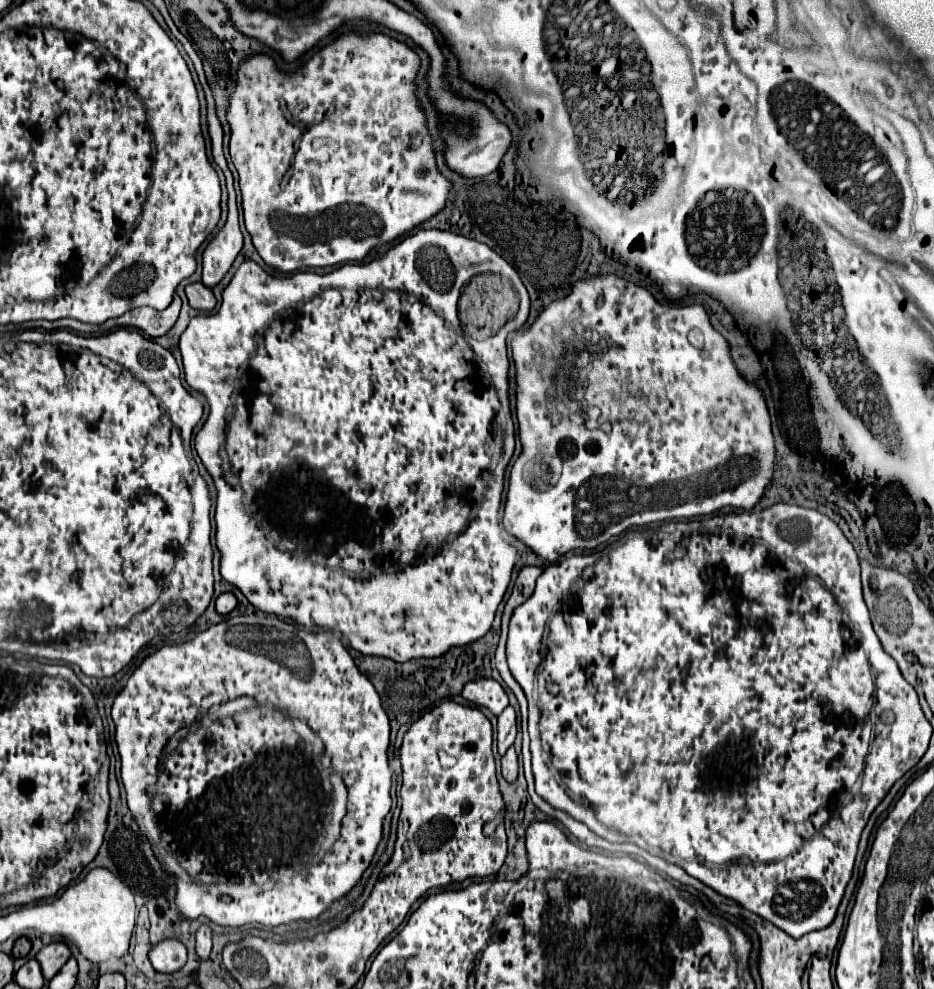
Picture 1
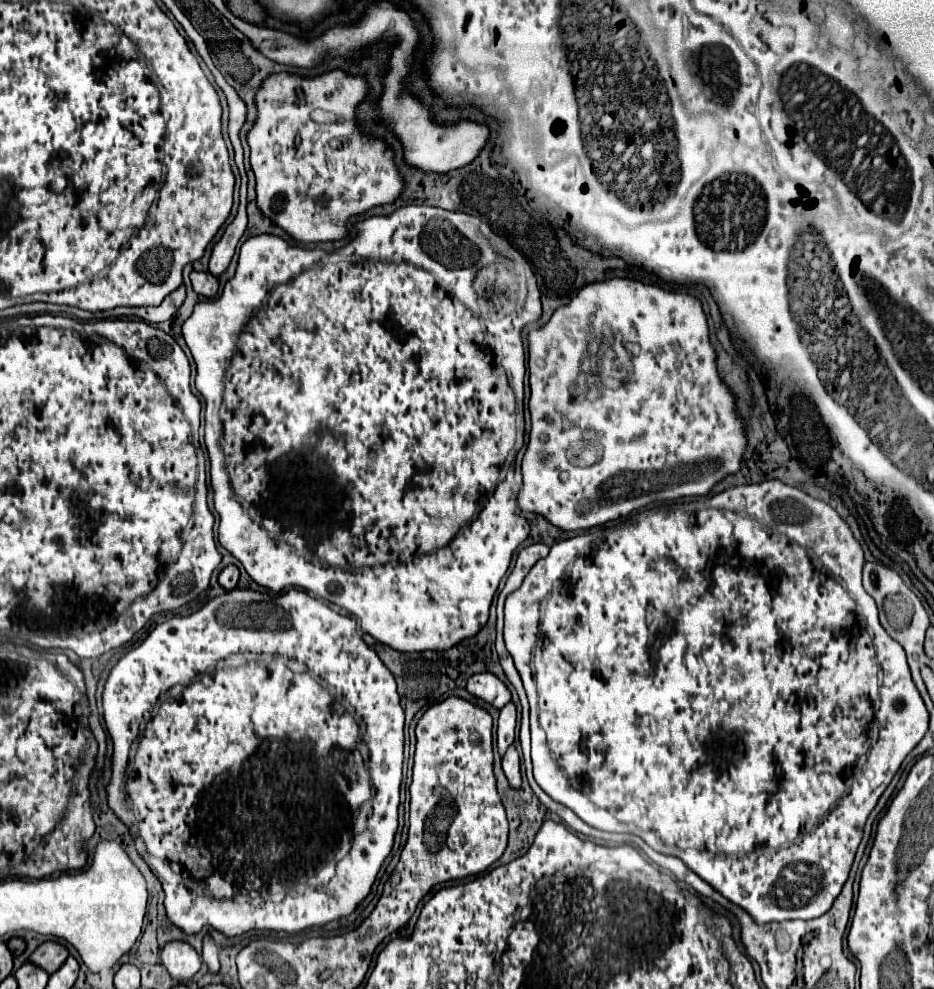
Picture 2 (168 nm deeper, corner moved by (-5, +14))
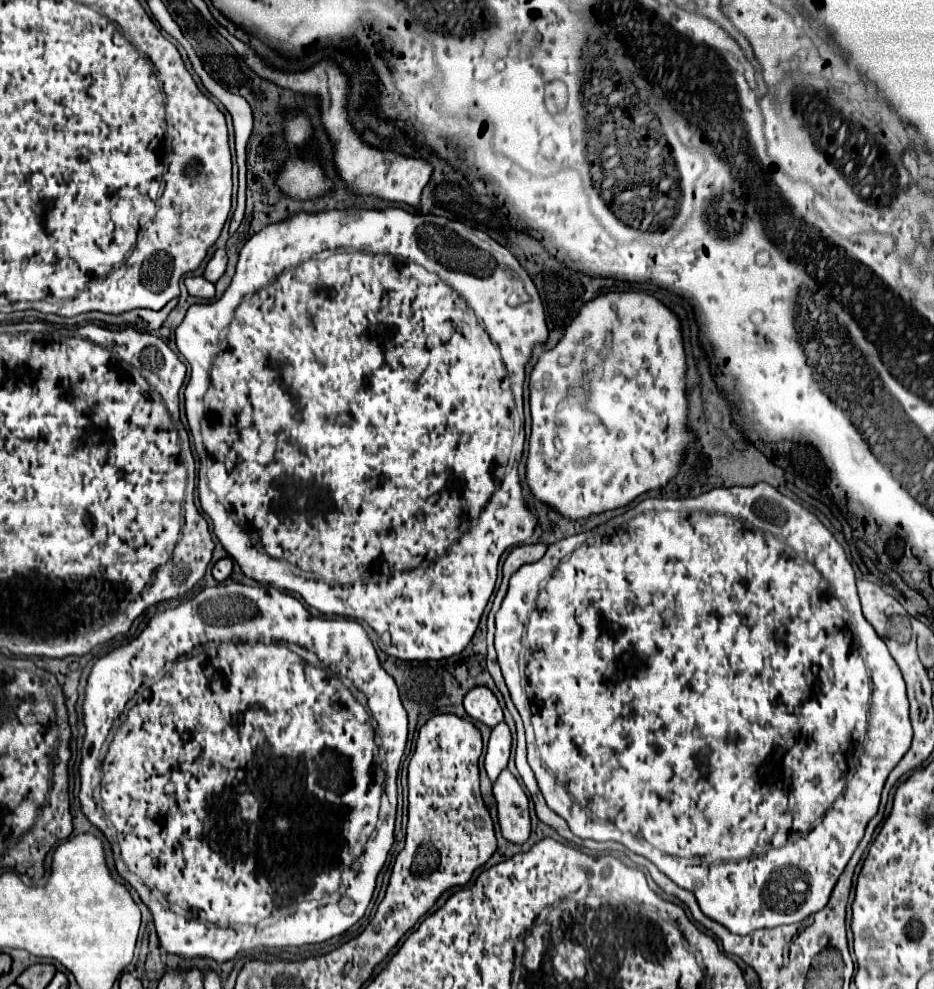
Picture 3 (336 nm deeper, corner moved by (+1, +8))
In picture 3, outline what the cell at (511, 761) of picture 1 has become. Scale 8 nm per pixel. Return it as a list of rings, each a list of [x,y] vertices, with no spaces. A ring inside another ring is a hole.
[[[504,769],[493,784],[493,795],[498,805],[498,823],[504,839],[514,845],[526,843],[530,837],[528,797],[508,769]]]

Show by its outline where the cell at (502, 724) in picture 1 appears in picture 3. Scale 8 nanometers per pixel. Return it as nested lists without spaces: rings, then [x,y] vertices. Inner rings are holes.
[[[500,723],[496,729],[492,729],[486,757],[484,757],[484,767],[492,783],[498,779],[500,771],[506,769],[508,759],[510,759],[510,747],[512,747],[510,729],[506,723]]]

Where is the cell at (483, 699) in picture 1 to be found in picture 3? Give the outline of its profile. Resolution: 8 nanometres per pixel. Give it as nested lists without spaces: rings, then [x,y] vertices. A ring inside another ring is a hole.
[[[474,687],[464,697],[464,709],[474,719],[488,727],[496,727],[504,721],[502,707],[488,687]]]

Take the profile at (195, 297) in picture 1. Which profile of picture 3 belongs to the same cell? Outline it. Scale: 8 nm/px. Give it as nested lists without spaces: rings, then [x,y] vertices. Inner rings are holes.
[[[202,275],[200,277],[186,277],[184,285],[192,297],[198,297],[198,299],[212,299],[214,297],[214,283],[204,279]]]

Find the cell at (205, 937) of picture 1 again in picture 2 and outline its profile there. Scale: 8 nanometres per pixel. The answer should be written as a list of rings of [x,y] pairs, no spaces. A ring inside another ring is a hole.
[[[206,935],[204,941],[202,941],[202,961],[208,965],[210,973],[218,973],[218,969],[220,969],[218,945],[214,943],[214,939],[210,935]]]

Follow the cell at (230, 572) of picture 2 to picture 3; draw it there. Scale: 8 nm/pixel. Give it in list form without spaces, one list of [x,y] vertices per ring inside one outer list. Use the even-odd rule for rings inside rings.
[[[224,557],[224,559],[216,561],[214,567],[212,567],[212,575],[214,575],[216,581],[224,581],[224,579],[228,579],[230,573],[232,573],[232,559],[230,559],[230,557]]]

